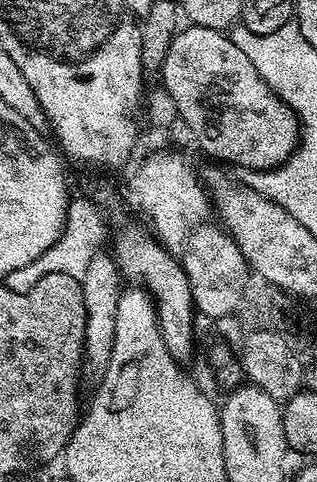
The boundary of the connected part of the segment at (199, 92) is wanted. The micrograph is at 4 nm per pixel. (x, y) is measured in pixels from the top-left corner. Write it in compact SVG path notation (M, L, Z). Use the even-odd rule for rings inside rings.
M187 25L168 48L168 56L162 61L161 85L176 100L178 117L195 134L202 138L202 146L214 158L222 162L231 162L234 166L244 166L245 171L270 170L290 158L297 148L300 137L298 117L280 100L278 95L264 84L260 72L252 68L252 60L236 48L229 33L218 32L208 36L203 26Z

